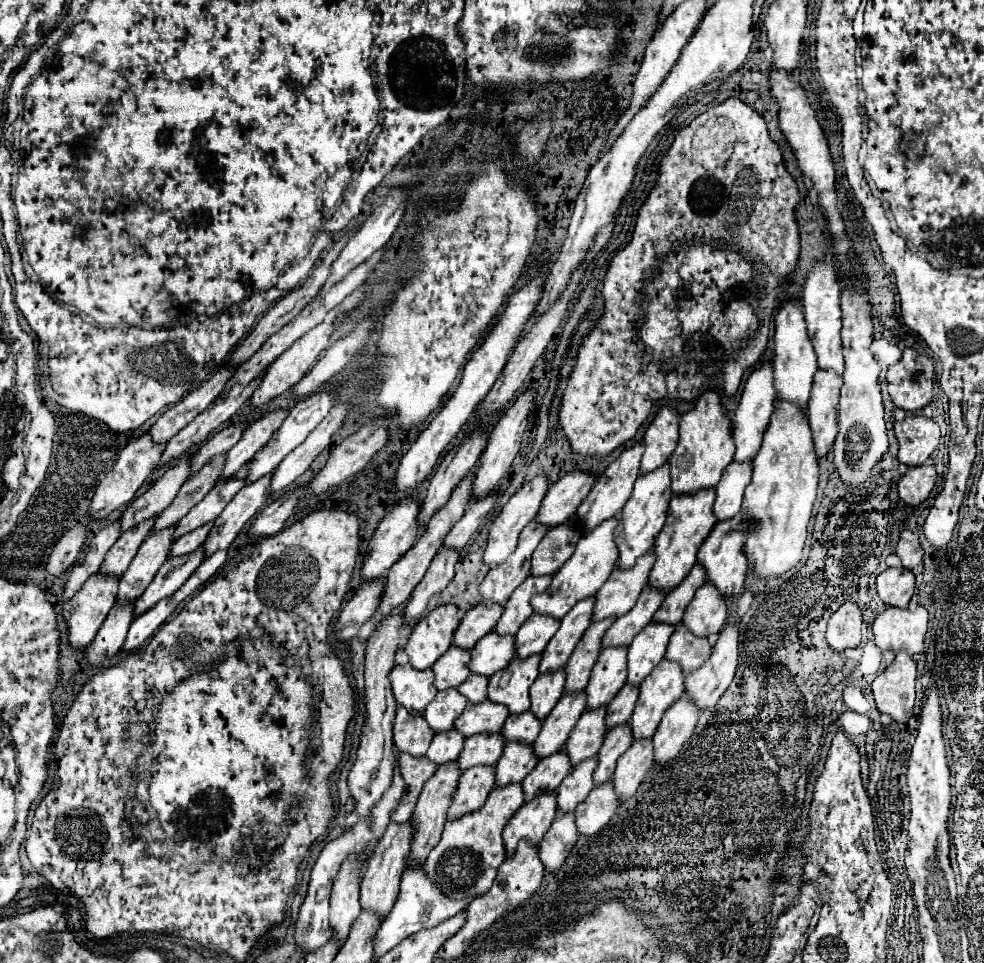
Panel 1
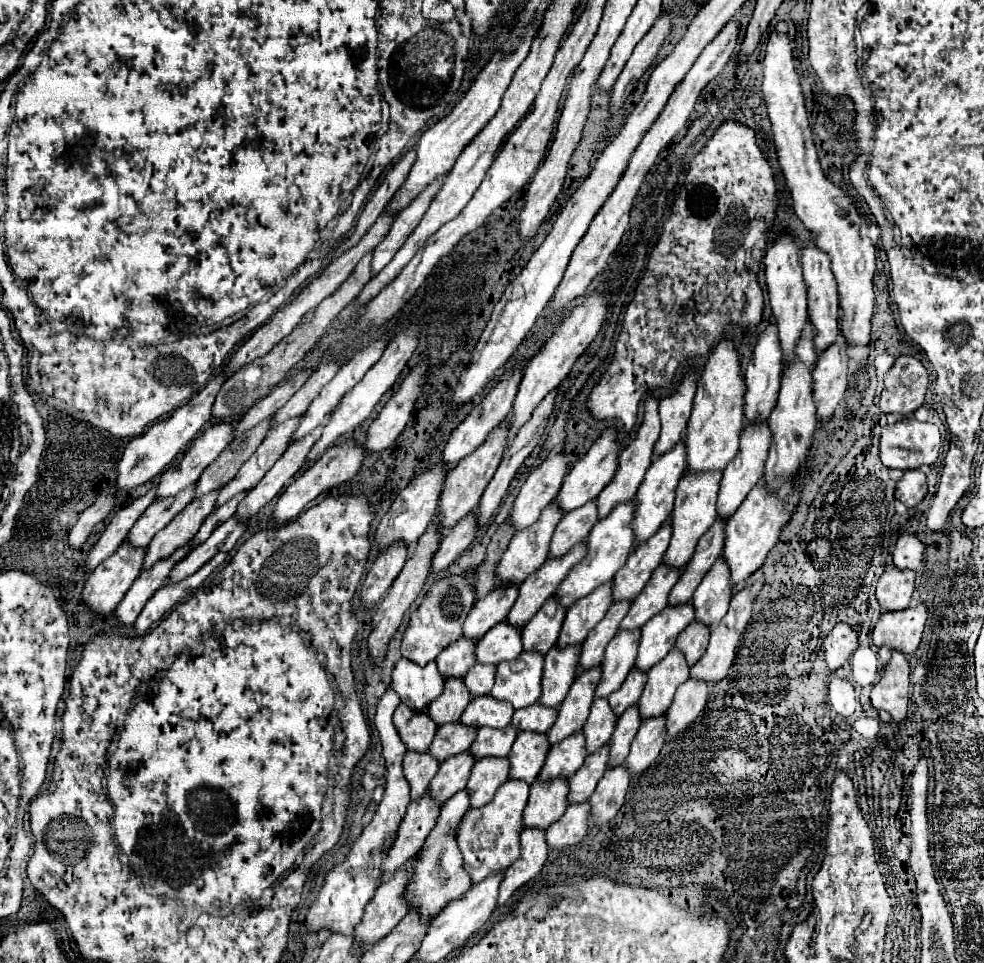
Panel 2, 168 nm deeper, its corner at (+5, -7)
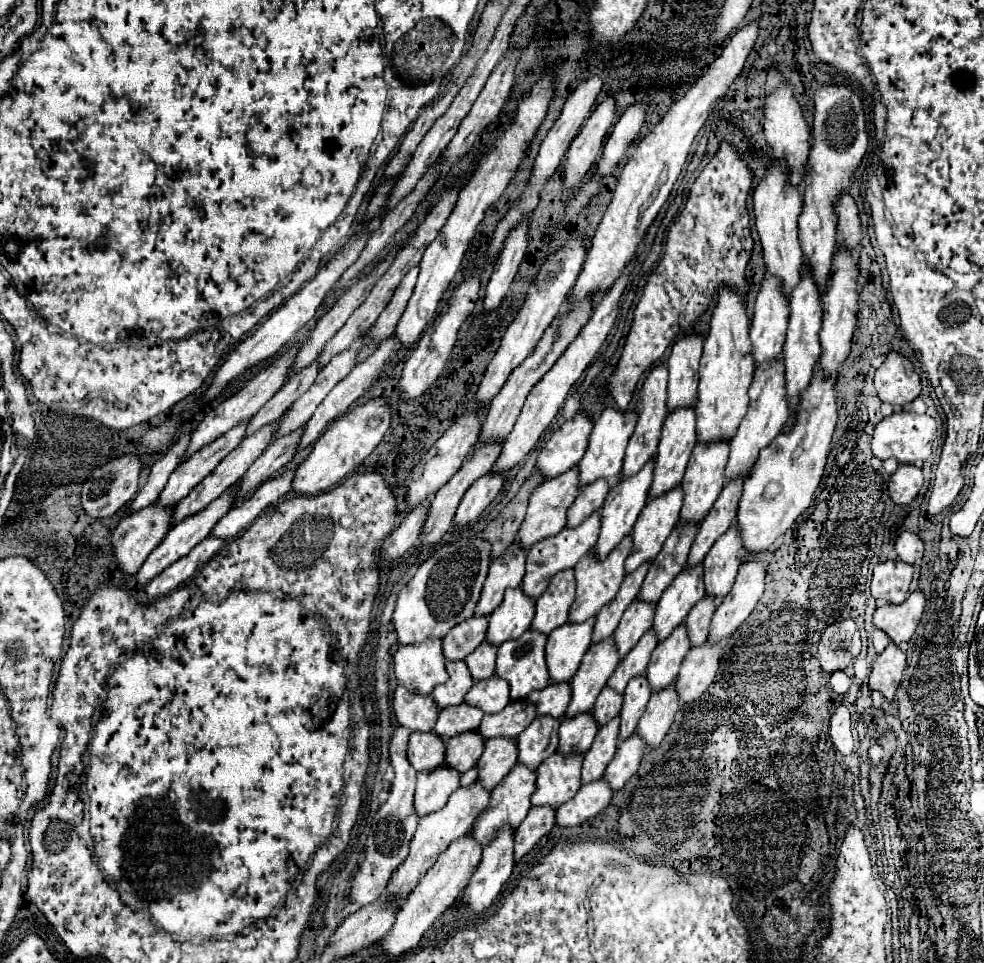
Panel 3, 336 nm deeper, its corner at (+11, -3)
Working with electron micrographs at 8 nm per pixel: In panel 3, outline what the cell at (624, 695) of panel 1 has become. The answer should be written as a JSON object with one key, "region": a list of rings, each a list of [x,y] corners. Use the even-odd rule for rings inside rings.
{"region":[[[646,631],[642,635],[642,639],[634,645],[634,649],[620,661],[620,665],[616,667],[616,671],[608,679],[608,687],[612,687],[618,693],[624,693],[626,683],[632,677],[636,677],[636,675],[640,675],[640,673],[646,671],[650,655],[652,655],[652,651],[654,651],[656,645],[658,645],[656,633],[654,631]]]}

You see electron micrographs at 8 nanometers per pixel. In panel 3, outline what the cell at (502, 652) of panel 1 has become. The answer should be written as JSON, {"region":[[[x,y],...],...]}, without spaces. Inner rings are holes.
{"region":[[[522,587],[506,589],[504,601],[490,613],[490,627],[486,641],[500,645],[508,639],[516,639],[532,625],[536,611],[536,599],[524,595]]]}

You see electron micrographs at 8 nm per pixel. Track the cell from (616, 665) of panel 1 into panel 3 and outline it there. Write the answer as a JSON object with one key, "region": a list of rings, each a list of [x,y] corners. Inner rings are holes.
{"region":[[[638,597],[624,611],[618,629],[614,631],[614,639],[618,645],[620,657],[624,657],[638,643],[638,639],[652,627],[654,611],[656,611],[654,603],[640,601]]]}

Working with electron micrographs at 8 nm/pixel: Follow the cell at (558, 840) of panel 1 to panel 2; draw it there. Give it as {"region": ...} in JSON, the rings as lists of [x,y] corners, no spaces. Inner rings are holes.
{"region":[[[588,803],[568,805],[566,813],[546,831],[548,849],[564,849],[578,845],[588,829],[588,813]]]}

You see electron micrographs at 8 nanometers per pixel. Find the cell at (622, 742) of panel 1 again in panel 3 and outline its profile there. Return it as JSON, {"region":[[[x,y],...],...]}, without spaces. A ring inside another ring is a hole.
{"region":[[[644,675],[634,677],[626,691],[624,691],[624,707],[622,707],[622,723],[620,723],[620,739],[628,739],[628,735],[634,733],[638,719],[646,711],[648,699],[652,695],[652,687]]]}

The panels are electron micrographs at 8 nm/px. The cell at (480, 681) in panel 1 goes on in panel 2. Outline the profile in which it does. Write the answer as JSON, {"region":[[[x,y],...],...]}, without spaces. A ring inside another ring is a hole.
{"region":[[[476,663],[464,677],[464,685],[468,687],[470,695],[472,697],[490,695],[490,689],[494,683],[494,673],[496,673],[496,667],[486,667],[486,665]]]}

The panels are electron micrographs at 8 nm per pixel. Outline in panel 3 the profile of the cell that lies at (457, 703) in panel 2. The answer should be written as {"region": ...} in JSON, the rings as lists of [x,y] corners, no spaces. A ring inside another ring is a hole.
{"region":[[[462,659],[446,663],[446,669],[448,669],[450,679],[446,683],[436,685],[434,691],[432,691],[432,697],[436,699],[438,707],[448,707],[448,705],[462,703],[464,695],[474,685],[470,669],[468,669],[468,665]]]}

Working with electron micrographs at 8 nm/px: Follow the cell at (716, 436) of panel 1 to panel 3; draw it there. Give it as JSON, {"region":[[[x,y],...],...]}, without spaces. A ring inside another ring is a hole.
{"region":[[[722,287],[718,291],[718,303],[712,313],[710,331],[704,341],[704,355],[700,361],[700,385],[696,399],[696,429],[700,443],[712,443],[734,437],[736,427],[748,411],[748,387],[756,369],[748,333],[750,317],[746,313],[744,297],[732,291],[730,287]]]}

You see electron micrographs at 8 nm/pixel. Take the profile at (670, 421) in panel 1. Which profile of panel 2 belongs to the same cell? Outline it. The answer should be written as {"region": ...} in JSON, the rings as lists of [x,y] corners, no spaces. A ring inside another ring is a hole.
{"region":[[[686,375],[674,395],[660,401],[660,423],[662,431],[654,443],[654,457],[660,457],[674,449],[682,441],[682,427],[690,417],[690,407],[696,391],[696,375]]]}

